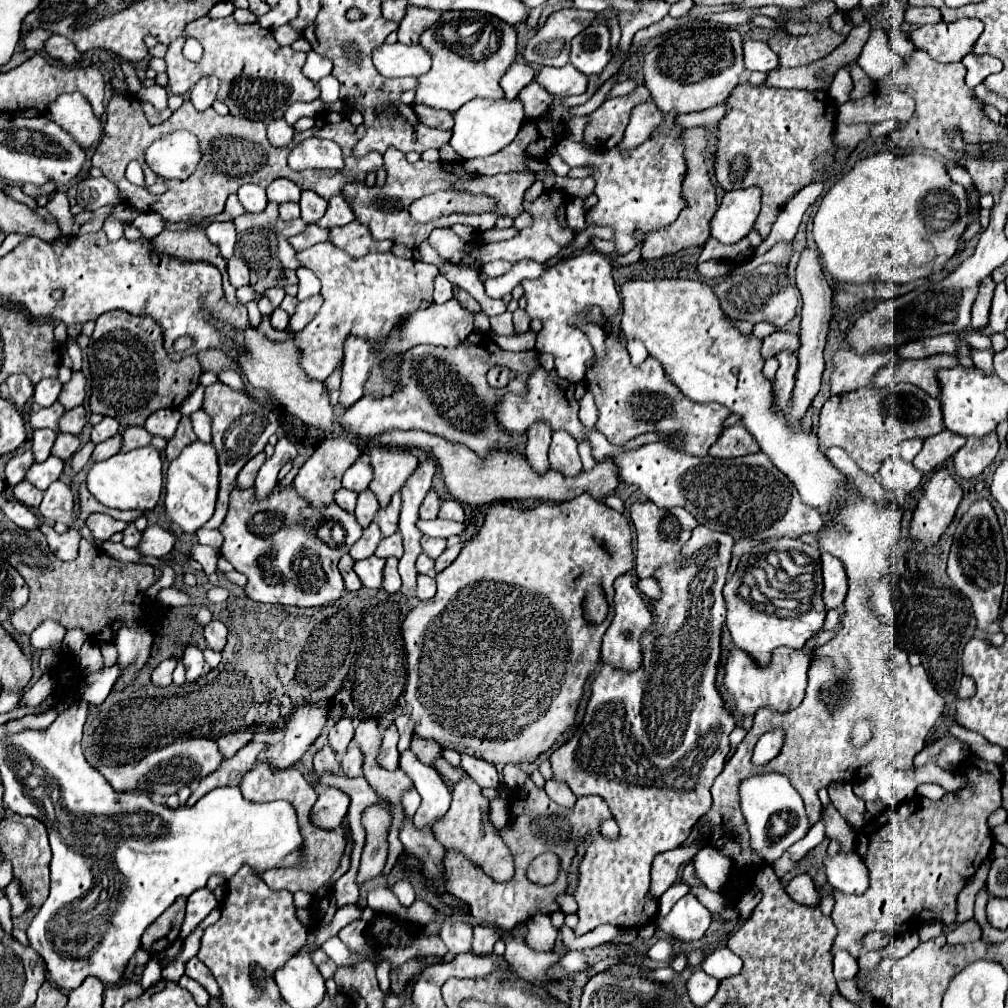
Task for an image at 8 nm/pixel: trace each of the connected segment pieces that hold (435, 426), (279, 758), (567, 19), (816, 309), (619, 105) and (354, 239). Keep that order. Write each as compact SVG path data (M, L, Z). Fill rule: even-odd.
M472 332L456 348L426 344L412 346L398 360L400 390L396 390L396 394L390 394L388 398L372 398L372 394L362 396L342 414L340 422L350 428L356 438L368 438L384 430L424 430L448 438L450 442L464 444L480 454L480 458L486 458L490 452L502 450L500 440L504 436L504 430L500 428L494 414L496 404L508 392L516 396L522 396L524 392L524 378L518 378L500 390L492 388L486 382L486 372L494 364L508 366L520 376L528 376L532 370L540 368L536 350L508 352L498 348L492 338L476 332Z
M300 706L286 724L284 738L266 748L266 764L272 768L290 768L316 740L328 720L328 710L320 706Z
M562 8L548 16L542 30L538 30L524 48L528 64L564 66L570 58L570 42L586 26L594 22L596 14L588 10Z
M804 250L802 258L796 268L796 286L802 294L802 322L800 322L800 350L798 350L798 372L796 372L796 386L792 392L792 406L788 412L788 422L796 424L806 414L808 406L812 404L812 398L820 390L820 380L824 372L824 344L828 326L832 320L832 288L828 286L818 254L814 250Z
M638 86L632 94L626 96L606 98L604 104L588 116L584 140L592 146L597 146L598 151L604 149L605 152L616 146L628 126L630 112L646 100L650 100L646 86Z
M358 220L340 226L340 228L332 228L330 230L330 238L328 238L334 246L342 248L346 254L350 254L352 258L362 258L364 254L370 254L372 250L376 252L390 252L392 244L388 240L374 240L368 226L360 224Z

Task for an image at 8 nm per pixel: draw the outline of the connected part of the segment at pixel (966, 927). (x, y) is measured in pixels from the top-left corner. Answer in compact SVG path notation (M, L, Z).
M972 918L972 920L956 926L954 930L950 930L946 934L946 940L948 940L950 946L958 946L958 944L966 944L966 942L980 940L980 934L982 934L982 930L980 930L978 922Z

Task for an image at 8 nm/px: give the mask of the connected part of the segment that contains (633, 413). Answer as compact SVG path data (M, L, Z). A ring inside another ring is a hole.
M614 332L606 336L606 358L602 362L594 360L590 364L586 382L600 412L596 428L608 438L610 444L616 446L626 446L632 438L656 430L668 436L672 450L680 450L692 456L706 456L708 448L720 436L726 416L730 414L726 406L716 402L696 404L688 400L664 374L660 362L650 356L644 364L632 366L626 348L618 342Z

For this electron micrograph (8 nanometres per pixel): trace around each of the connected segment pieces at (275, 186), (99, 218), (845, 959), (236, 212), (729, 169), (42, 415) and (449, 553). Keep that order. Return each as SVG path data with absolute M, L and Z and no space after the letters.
M280 178L280 180L274 180L268 188L266 188L266 194L268 194L268 200L270 202L276 202L276 204L284 204L284 202L298 202L300 200L300 188L286 180L286 178Z
M106 205L103 207L98 208L97 210L93 211L93 216L91 220L84 225L81 226L79 233L74 237L82 236L83 234L87 234L90 232L96 232L102 229L103 223L109 214L112 212L114 206Z
M838 950L834 954L834 978L852 980L856 974L858 974L858 960L850 956L846 950Z
M232 194L226 201L226 208L224 208L224 214L228 214L230 218L236 218L244 212L244 206L240 206L240 200L236 194Z
M742 82L736 86L734 94L728 98L728 112L718 128L718 152L716 152L716 180L728 190L744 190L758 186L762 190L761 211L756 220L756 230L762 240L768 238L772 224L782 212L788 198L792 198L800 188L814 180L814 160L822 152L834 150L834 128L836 128L838 104L822 90L782 90L768 86L750 86Z
M54 402L52 406L40 408L38 412L32 410L28 424L32 426L32 430L40 430L40 426L52 426L50 430L58 432L58 422L60 422L60 416L62 416L64 412L66 412L64 406L62 406L60 402Z
M458 542L458 544L446 548L446 550L436 558L436 572L442 572L446 566L450 566L450 564L456 560L456 556L460 554L460 550L464 548L464 544L466 544L466 542Z

